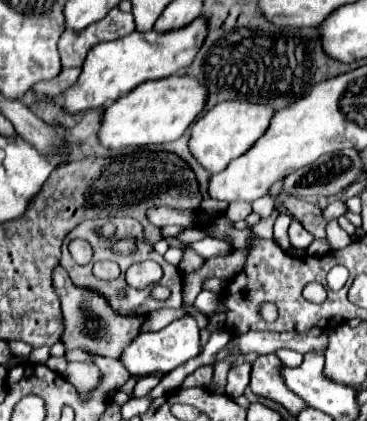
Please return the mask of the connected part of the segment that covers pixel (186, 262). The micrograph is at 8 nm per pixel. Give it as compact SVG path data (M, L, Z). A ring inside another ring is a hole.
M186 248L186 250L184 250L184 256L182 256L180 264L178 264L178 270L180 270L180 274L182 274L182 276L186 276L186 274L190 274L190 272L198 270L202 264L204 264L204 258L202 258L202 256L198 256L194 250Z

